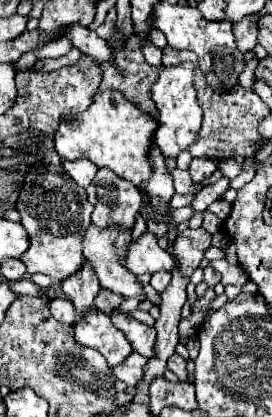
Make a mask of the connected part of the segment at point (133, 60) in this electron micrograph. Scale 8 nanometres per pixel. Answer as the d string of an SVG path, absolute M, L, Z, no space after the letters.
M130 36L124 44L124 50L114 52L114 60L102 62L100 68L102 68L100 90L116 88L124 92L126 98L144 112L152 114L154 118L160 116L156 106L152 106L150 98L150 88L158 78L158 68L150 66L144 60L140 38Z

